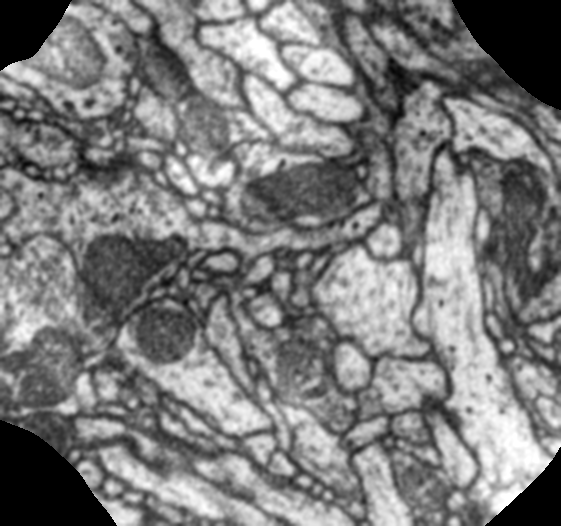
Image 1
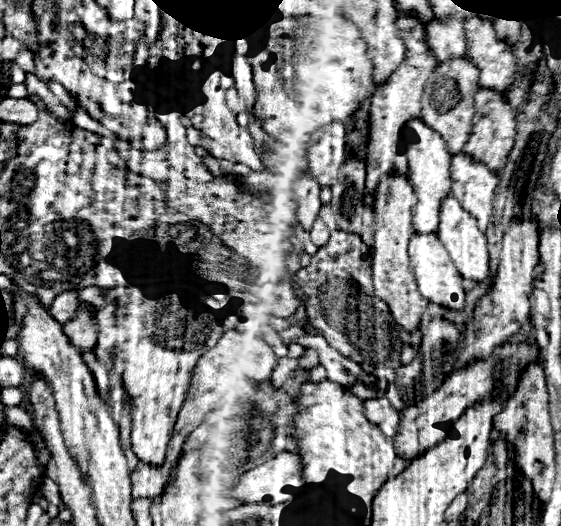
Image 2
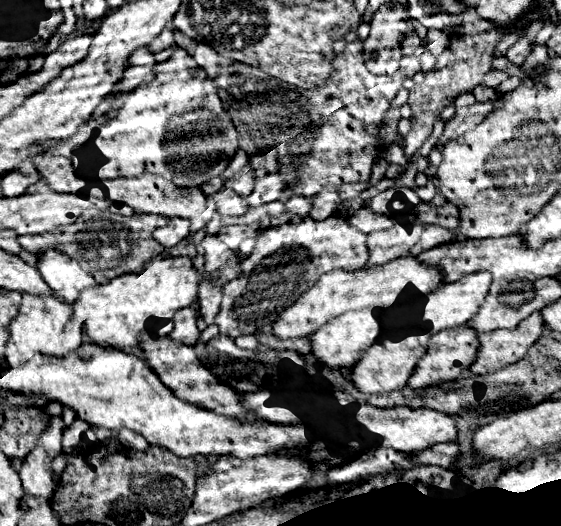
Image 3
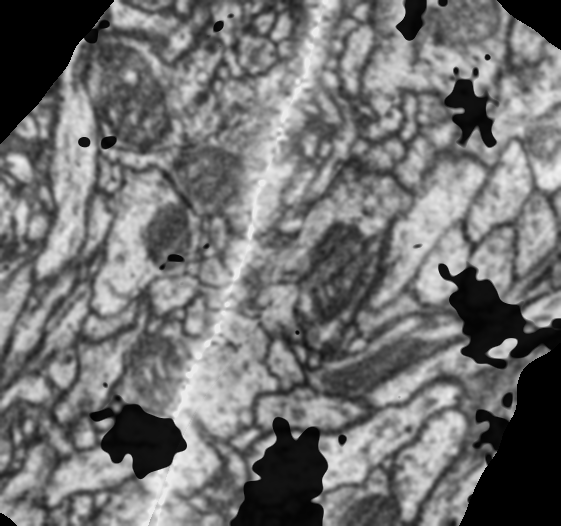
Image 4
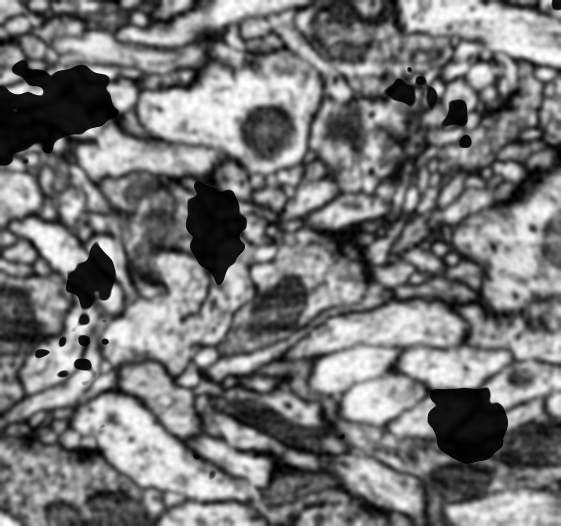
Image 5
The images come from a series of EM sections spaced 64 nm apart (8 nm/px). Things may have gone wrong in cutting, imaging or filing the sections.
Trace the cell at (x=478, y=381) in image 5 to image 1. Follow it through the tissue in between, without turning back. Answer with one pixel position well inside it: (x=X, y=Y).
(x=250, y=48)

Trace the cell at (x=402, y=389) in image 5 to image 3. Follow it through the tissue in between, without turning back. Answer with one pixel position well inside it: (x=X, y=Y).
(x=386, y=369)

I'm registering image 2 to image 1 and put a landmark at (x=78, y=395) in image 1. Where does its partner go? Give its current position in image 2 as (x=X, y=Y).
(x=55, y=300)

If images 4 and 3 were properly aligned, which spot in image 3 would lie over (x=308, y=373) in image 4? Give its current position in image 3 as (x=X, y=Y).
(x=200, y=338)

